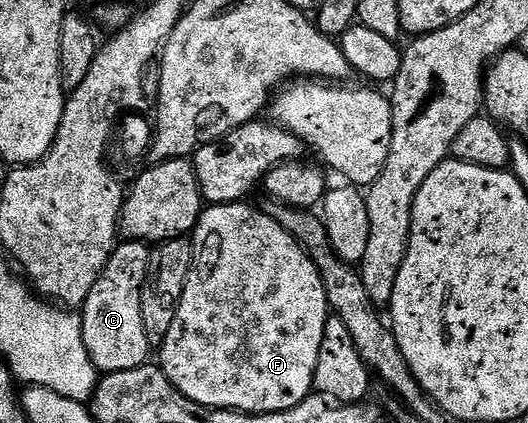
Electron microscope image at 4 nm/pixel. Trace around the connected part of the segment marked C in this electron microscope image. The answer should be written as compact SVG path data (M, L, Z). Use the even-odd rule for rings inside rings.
M122 240L114 249L103 275L91 287L85 304L80 306L83 343L102 374L131 371L150 360L151 346L143 331L141 292L149 270L150 246L144 241Z

